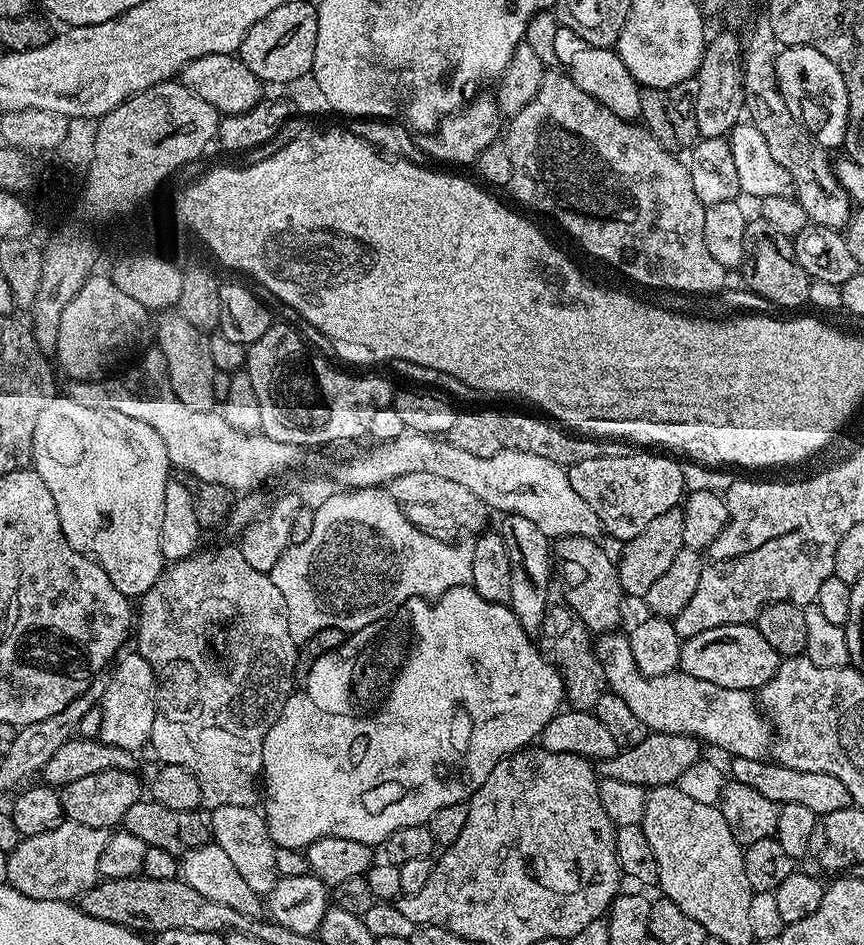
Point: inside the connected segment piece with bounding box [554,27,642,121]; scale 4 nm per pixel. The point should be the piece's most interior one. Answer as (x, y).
(600, 71)

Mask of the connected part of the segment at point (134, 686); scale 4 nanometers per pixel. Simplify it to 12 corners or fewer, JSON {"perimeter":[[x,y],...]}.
{"perimeter":[[135,650],[115,661],[99,739],[136,752],[152,738],[156,675]]}

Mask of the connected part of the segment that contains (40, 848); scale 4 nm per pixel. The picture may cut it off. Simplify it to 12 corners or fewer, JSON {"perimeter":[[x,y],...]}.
{"perimeter":[[65,819],[7,853],[7,883],[75,901],[97,884],[107,828]]}

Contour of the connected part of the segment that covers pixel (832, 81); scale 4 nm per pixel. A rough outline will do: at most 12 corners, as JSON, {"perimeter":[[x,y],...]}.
{"perimeter":[[785,47],[776,81],[790,114],[825,150],[846,138],[848,95],[838,66]]}

